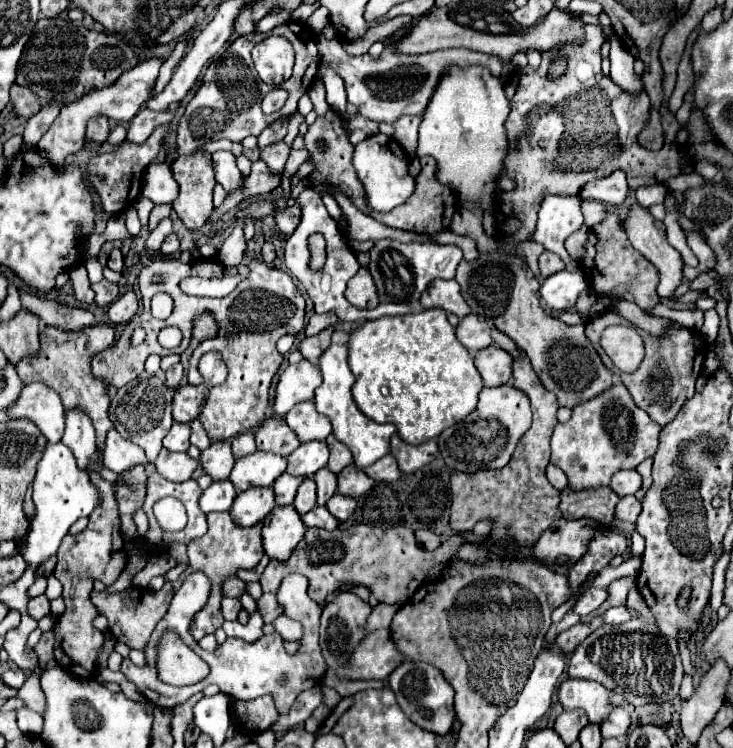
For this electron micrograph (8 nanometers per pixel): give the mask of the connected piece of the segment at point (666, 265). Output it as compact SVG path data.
M636 203L636 205L630 207L628 217L624 219L624 231L626 231L626 235L628 235L630 243L632 243L632 247L634 247L636 251L640 251L650 263L654 263L656 269L660 271L658 295L664 297L664 299L672 299L674 289L680 285L680 281L682 281L682 277L684 277L684 275L682 275L682 267L684 267L684 263L682 263L680 253L678 253L674 247L668 245L664 223L656 221L656 219L650 215L648 209L644 209L644 207L640 207L640 205Z

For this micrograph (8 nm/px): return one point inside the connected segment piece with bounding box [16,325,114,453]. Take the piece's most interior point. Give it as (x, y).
(63, 363)

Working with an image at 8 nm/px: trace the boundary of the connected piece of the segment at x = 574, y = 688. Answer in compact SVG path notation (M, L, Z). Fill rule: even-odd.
M566 679L558 689L558 699L564 709L582 709L586 711L592 723L604 723L612 711L610 703L612 691L596 681L584 679Z

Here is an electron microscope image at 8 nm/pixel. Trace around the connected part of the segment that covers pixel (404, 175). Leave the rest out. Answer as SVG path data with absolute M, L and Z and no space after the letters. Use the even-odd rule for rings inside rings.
M382 133L366 137L362 143L354 149L354 167L364 183L364 189L368 193L368 203L374 211L392 211L394 207L400 207L410 199L410 195L416 189L416 179L408 175L408 155L404 155L404 149L396 141L388 141L392 137L386 137Z

